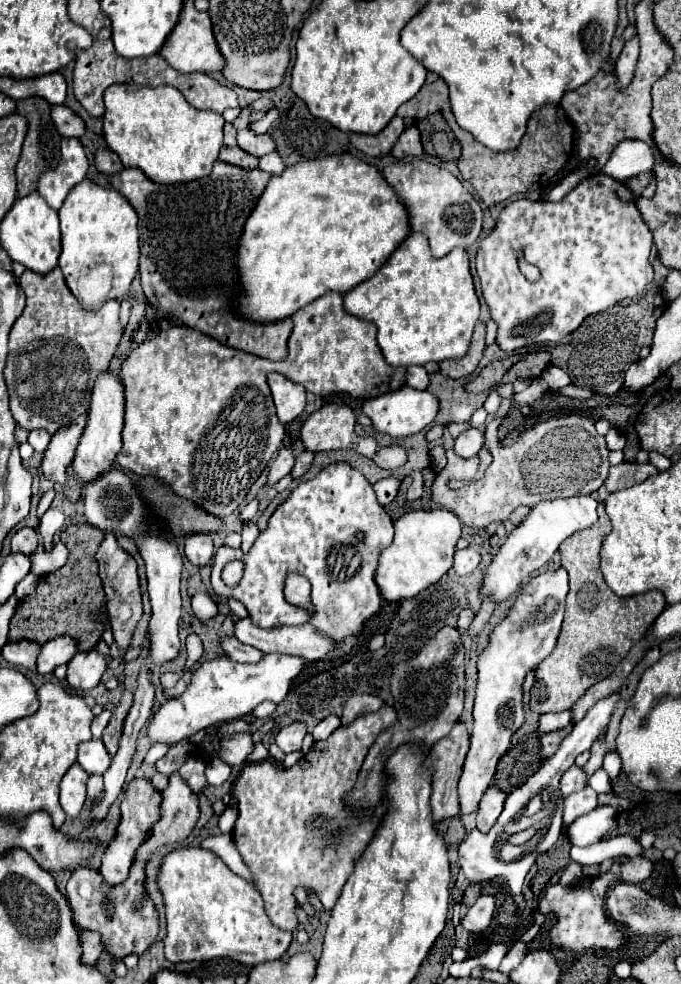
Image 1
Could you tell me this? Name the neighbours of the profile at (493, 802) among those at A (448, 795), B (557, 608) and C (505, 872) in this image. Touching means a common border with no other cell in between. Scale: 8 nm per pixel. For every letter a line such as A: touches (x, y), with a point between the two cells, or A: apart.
A: apart
B: touches (481, 798)
C: touches (496, 821)

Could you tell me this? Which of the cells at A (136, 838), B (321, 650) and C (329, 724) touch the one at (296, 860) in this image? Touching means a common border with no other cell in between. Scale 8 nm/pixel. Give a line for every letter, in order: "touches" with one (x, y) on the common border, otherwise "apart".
A: apart
B: apart
C: touches (329, 735)

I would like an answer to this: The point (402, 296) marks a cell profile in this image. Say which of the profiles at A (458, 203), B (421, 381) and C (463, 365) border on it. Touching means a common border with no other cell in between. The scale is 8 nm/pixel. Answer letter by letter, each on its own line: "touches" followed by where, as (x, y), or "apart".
A: touches (429, 245)
B: touches (415, 365)
C: touches (467, 348)

